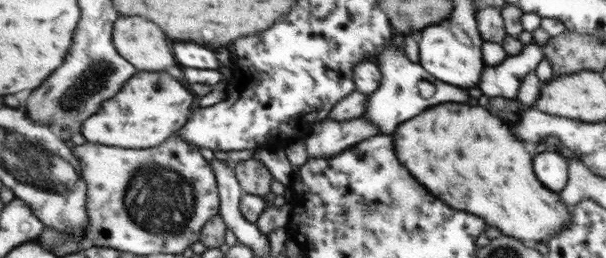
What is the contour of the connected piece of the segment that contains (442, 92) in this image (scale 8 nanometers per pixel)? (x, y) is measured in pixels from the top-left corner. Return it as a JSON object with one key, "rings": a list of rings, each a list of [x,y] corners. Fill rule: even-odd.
{"rings":[[[392,40],[385,46],[385,49],[375,55],[375,65],[380,73],[380,84],[373,94],[367,96],[365,111],[360,117],[369,120],[382,134],[392,134],[396,124],[420,114],[428,106],[434,106],[440,102],[466,102],[468,100],[468,94],[464,90],[450,84],[442,84],[436,78],[428,76],[418,64],[412,64],[406,57],[404,49],[396,47]],[[420,82],[430,84],[434,90],[420,90],[418,88]]]}

